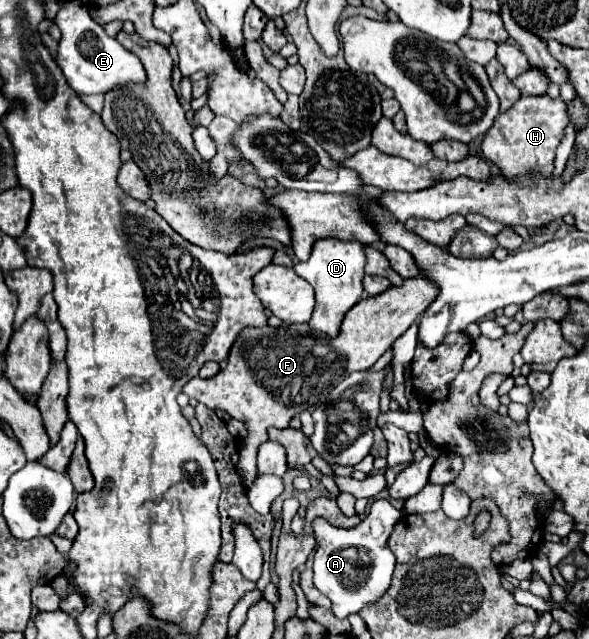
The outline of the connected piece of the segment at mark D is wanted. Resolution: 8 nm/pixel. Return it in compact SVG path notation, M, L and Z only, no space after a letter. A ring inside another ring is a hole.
M336 238L318 240L312 248L312 256L308 258L308 262L298 262L292 266L296 270L296 274L302 276L304 280L308 280L316 292L314 314L308 322L308 326L312 330L320 330L320 332L328 334L330 338L338 336L344 314L360 300L360 294L364 290L362 278L364 278L364 264L366 264L362 246L364 244L356 242L356 240L348 240L348 242L336 240Z

